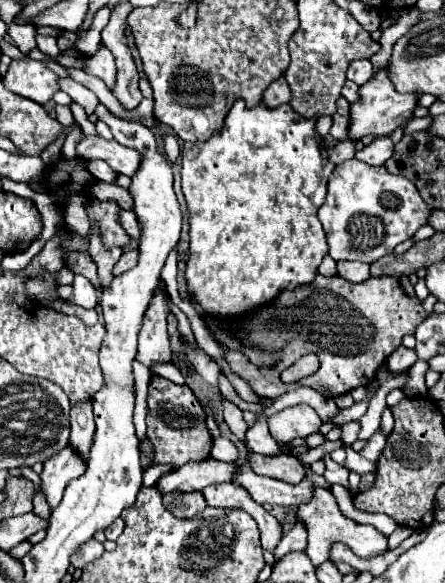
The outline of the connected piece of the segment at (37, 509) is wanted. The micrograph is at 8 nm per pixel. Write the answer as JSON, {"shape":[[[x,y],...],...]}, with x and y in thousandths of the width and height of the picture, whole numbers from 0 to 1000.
{"shape":[[[76,842],[76,849],[72,849],[72,863],[76,863],[76,873],[72,873],[76,883],[85,883],[85,887],[99,890],[99,894],[108,894],[112,883],[117,883],[117,873],[112,873],[103,852],[99,852],[90,842]]]}

